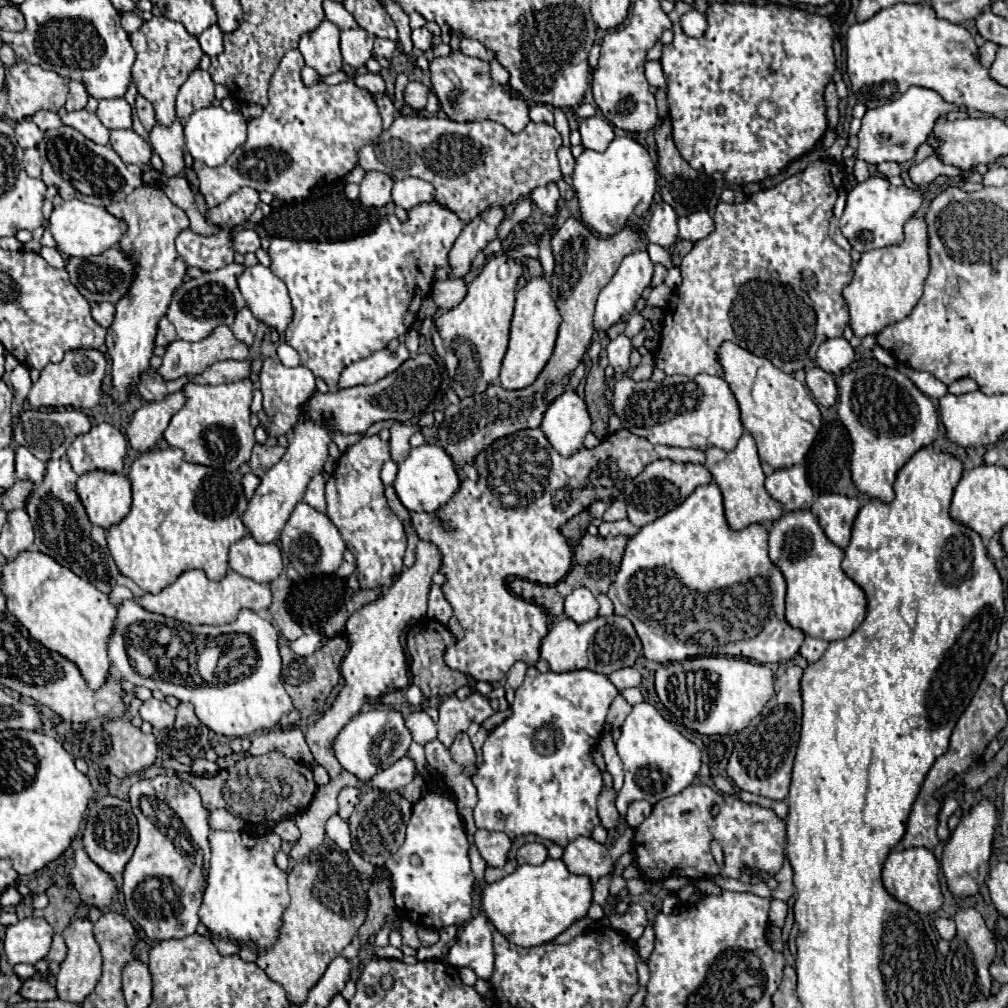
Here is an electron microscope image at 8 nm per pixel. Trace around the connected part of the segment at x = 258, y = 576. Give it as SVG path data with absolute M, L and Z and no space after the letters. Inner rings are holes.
M250 535L242 537L230 547L228 565L242 577L248 577L258 583L274 581L284 567L278 545L260 545Z

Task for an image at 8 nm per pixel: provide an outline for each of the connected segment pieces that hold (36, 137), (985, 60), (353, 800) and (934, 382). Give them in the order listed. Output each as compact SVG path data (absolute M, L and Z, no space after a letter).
M22 119L16 123L14 127L16 131L16 139L18 139L18 145L22 149L30 149L30 147L36 147L40 141L42 141L42 131L32 123L32 119Z
M986 41L982 47L980 47L980 51L978 51L978 59L980 59L980 65L982 67L986 67L986 69L990 69L990 65L994 63L994 53L996 53L996 49L998 49L998 45L994 45L994 43L990 43L990 41Z
M344 787L340 793L338 793L338 803L340 803L340 811L338 815L342 819L348 819L350 813L354 811L354 807L360 803L362 799L362 789L360 787Z
M898 365L910 379L912 379L912 383L924 393L924 395L928 395L928 397L934 397L934 399L938 399L938 397L942 397L942 395L946 395L948 393L948 387L942 383L942 381L938 381L938 379L934 379L930 373L920 373L920 371L914 371L914 369L910 369L908 365Z

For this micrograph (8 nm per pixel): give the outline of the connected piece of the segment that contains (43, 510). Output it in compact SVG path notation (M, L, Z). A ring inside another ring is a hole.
M50 459L46 461L44 481L34 487L26 501L26 513L34 525L34 547L48 557L54 557L60 565L72 569L78 577L90 581L98 591L110 593L116 585L116 575L120 573L114 565L114 559L106 547L104 529L92 525L86 509L76 493L78 475L72 471L68 459Z

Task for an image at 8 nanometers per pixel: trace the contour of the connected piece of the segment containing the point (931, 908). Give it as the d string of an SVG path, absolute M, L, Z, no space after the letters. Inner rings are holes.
M920 847L920 849L904 849L904 851L892 851L884 863L882 869L882 883L886 887L886 891L896 899L902 901L904 905L910 905L910 909L914 909L916 913L936 913L942 907L942 891L940 891L940 883L938 883L938 861L934 859L934 855Z

